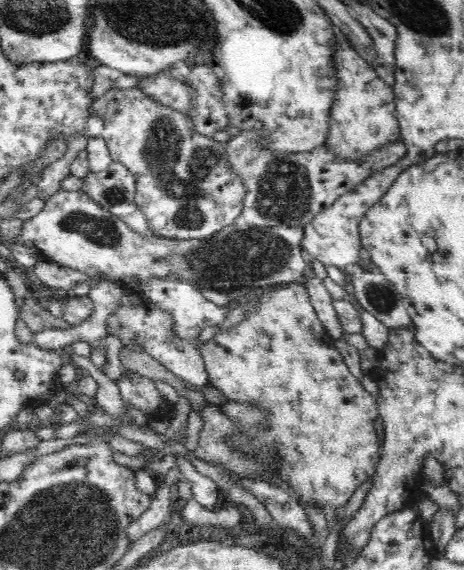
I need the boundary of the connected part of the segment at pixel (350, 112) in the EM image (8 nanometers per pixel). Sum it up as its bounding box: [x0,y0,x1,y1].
[325,30,403,162]

